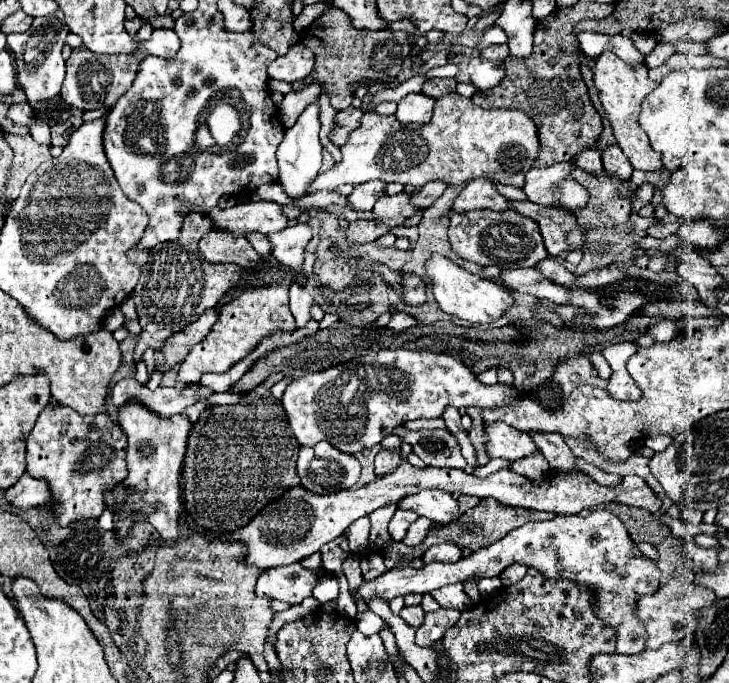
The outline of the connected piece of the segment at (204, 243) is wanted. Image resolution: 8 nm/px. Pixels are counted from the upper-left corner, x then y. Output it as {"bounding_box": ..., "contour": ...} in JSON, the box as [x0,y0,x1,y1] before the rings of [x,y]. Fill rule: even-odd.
{"bounding_box":[198,231,260,269],"contour":[[[210,231],[198,241],[198,247],[206,261],[210,263],[236,263],[240,267],[252,269],[260,261],[260,255],[244,239],[224,231]]]}

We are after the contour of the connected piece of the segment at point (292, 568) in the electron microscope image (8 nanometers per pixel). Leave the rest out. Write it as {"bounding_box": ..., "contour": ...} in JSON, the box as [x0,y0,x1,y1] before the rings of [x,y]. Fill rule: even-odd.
{"bounding_box":[256,563,324,605],"contour":[[[300,563],[268,569],[256,581],[256,595],[298,605],[304,597],[312,595],[312,587],[316,585],[318,575],[322,573],[324,569],[310,571],[304,569]]]}

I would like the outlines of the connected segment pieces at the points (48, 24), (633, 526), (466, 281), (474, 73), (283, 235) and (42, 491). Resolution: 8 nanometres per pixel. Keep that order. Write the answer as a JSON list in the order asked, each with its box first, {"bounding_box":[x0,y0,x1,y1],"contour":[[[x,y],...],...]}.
[{"bounding_box":[8,9,70,103],"contour":[[[58,9],[54,15],[36,17],[30,31],[18,33],[18,35],[8,35],[8,47],[16,59],[18,83],[24,89],[24,93],[28,95],[30,103],[46,101],[48,97],[54,97],[60,93],[60,87],[62,87],[62,81],[66,75],[62,47],[64,47],[68,33],[70,33],[70,29],[66,27],[64,13]]]},{"bounding_box":[604,503,670,545],"contour":[[[608,503],[604,509],[618,515],[618,519],[626,525],[630,539],[636,543],[646,541],[650,545],[658,545],[670,535],[670,529],[666,525],[662,525],[658,519],[654,519],[652,515],[648,515],[648,511],[642,511],[640,507]]]},{"bounding_box":[424,253,512,323],"contour":[[[432,253],[428,257],[424,271],[430,279],[432,295],[444,313],[456,315],[456,317],[472,321],[472,323],[490,323],[490,321],[498,319],[512,305],[510,293],[506,293],[500,285],[496,285],[494,281],[488,281],[488,279],[482,279],[478,275],[472,275],[470,271],[466,271],[464,267],[460,267],[458,263],[454,263],[452,259],[448,259],[440,253]]]},{"bounding_box":[468,57,504,91],"contour":[[[474,57],[468,63],[468,75],[478,91],[486,91],[502,81],[504,65],[500,61],[488,61],[484,57]]]},{"bounding_box":[268,223,312,273],"contour":[[[298,223],[298,225],[286,227],[274,235],[268,235],[268,241],[272,245],[272,257],[278,263],[282,263],[298,273],[304,273],[302,261],[304,261],[304,249],[306,249],[306,243],[310,241],[310,237],[312,237],[312,233],[306,223]]]},{"bounding_box":[6,473,52,507],"contour":[[[24,473],[18,483],[6,489],[6,499],[16,507],[32,507],[32,505],[52,505],[52,491],[46,479],[34,479],[32,475]]]}]

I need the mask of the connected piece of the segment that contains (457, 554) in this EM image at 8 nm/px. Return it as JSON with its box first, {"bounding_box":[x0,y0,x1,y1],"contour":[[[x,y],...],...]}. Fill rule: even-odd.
{"bounding_box":[422,543,462,563],"contour":[[[442,543],[442,545],[432,545],[432,547],[424,553],[422,561],[424,561],[424,563],[454,563],[454,561],[458,561],[460,557],[462,557],[462,551],[460,551],[456,545],[452,545],[452,543]]]}

